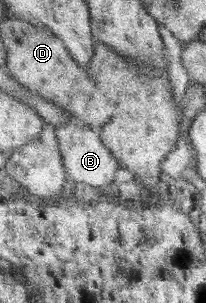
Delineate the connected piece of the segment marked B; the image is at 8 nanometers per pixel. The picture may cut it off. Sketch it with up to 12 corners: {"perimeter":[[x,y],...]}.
{"perimeter":[[79,124],[57,130],[75,185],[111,188],[121,164],[101,134]]}

